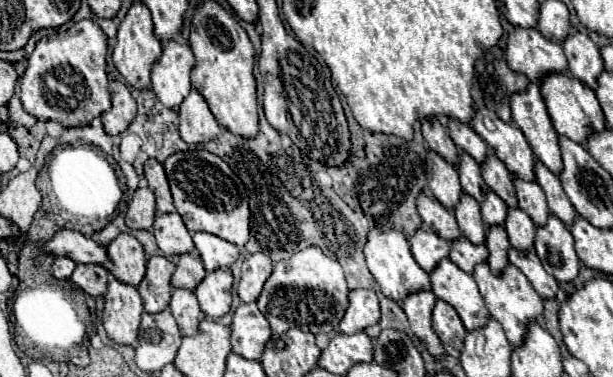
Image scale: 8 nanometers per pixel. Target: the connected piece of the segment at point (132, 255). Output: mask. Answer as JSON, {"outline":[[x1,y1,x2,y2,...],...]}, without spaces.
{"outline":[[121,233,117,239,111,241,107,249,109,249,107,255,113,263,111,273,119,281,137,287,139,281,143,281,143,273,147,271,147,255,137,237]]}

